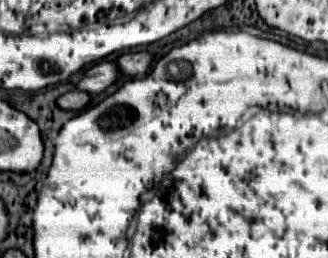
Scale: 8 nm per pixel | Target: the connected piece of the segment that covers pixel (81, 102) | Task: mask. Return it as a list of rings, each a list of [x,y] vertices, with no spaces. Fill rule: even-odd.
[[[76,90],[76,92],[68,92],[68,94],[60,96],[58,106],[64,108],[64,110],[82,110],[90,104],[90,100],[92,100],[92,96],[88,92]]]

